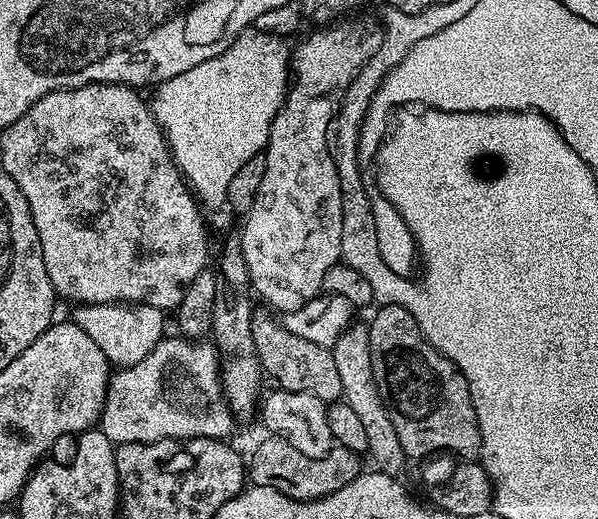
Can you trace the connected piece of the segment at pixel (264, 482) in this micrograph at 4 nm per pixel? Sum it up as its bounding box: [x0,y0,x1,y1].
[249,434,361,500]

